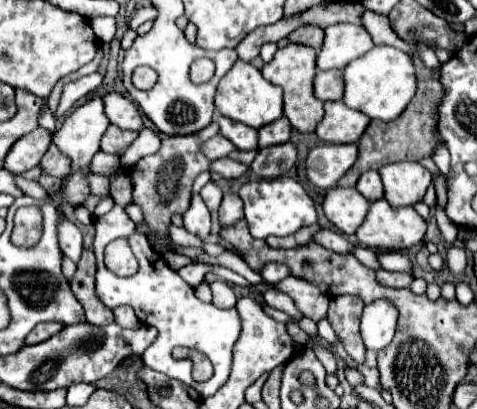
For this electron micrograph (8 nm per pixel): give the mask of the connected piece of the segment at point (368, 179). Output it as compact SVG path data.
M374 170L364 172L364 174L360 176L360 180L358 180L356 188L358 188L358 192L360 192L366 200L370 200L370 202L380 200L380 198L382 198L382 194L384 194L384 192L382 192L380 176L378 176L378 172L374 172Z

